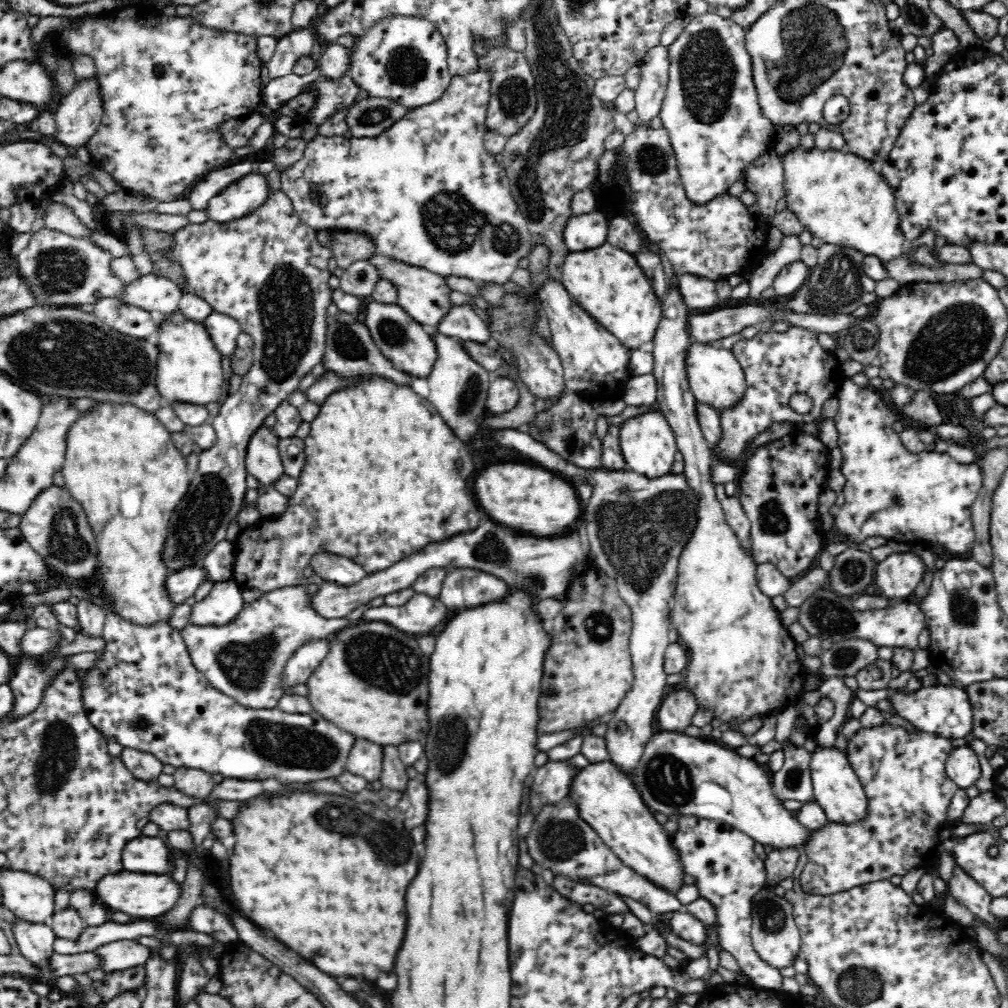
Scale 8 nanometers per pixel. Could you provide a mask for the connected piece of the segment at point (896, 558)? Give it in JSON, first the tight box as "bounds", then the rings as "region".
{"bounds":[873,553,926,600],"region":[[[892,553],[876,563],[873,582],[879,588],[880,595],[887,599],[905,600],[924,578],[926,568],[922,558],[915,553]]]}

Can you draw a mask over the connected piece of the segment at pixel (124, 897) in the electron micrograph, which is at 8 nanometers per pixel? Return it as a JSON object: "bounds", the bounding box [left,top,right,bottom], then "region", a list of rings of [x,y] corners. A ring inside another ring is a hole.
{"bounds":[93,869,182,920],"region":[[[122,869],[120,872],[102,876],[93,891],[94,898],[102,902],[110,912],[120,911],[129,914],[133,919],[156,920],[176,906],[182,887],[176,883],[168,872],[143,873],[130,872]]]}

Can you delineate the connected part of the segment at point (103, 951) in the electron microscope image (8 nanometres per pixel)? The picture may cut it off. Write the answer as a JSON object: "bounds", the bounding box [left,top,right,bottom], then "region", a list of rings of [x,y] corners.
{"bounds":[95,940,154,973],"region":[[[117,940],[96,948],[95,952],[100,957],[101,969],[110,973],[144,965],[154,950],[138,944],[135,940]]]}

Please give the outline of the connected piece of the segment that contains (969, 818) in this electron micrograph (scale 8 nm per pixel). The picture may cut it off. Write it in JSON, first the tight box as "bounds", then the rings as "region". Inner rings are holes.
{"bounds":[957,790,1006,825],"region":[[[988,790],[970,799],[968,808],[957,824],[986,825],[993,823],[995,818],[1004,815],[1006,809],[1004,800],[1001,800],[992,790]]]}

